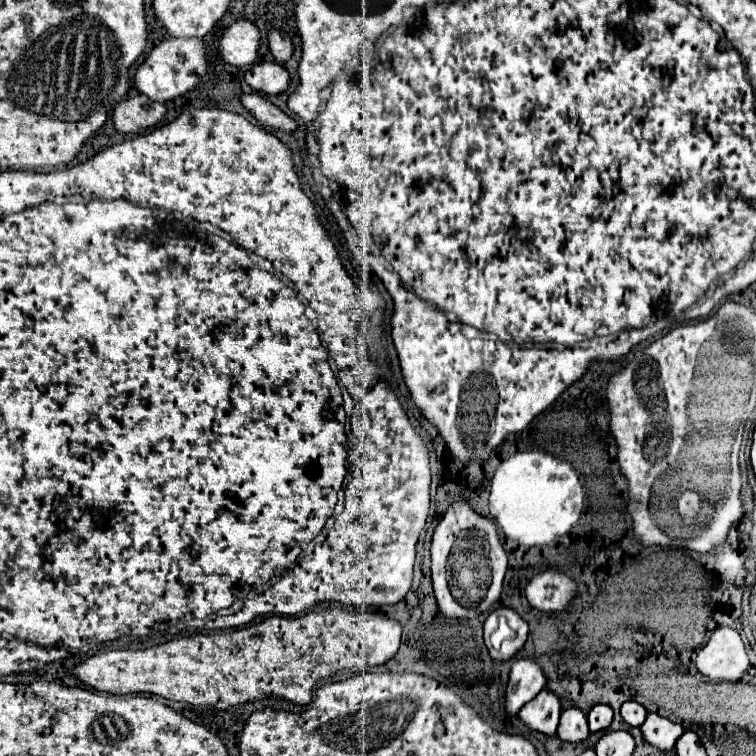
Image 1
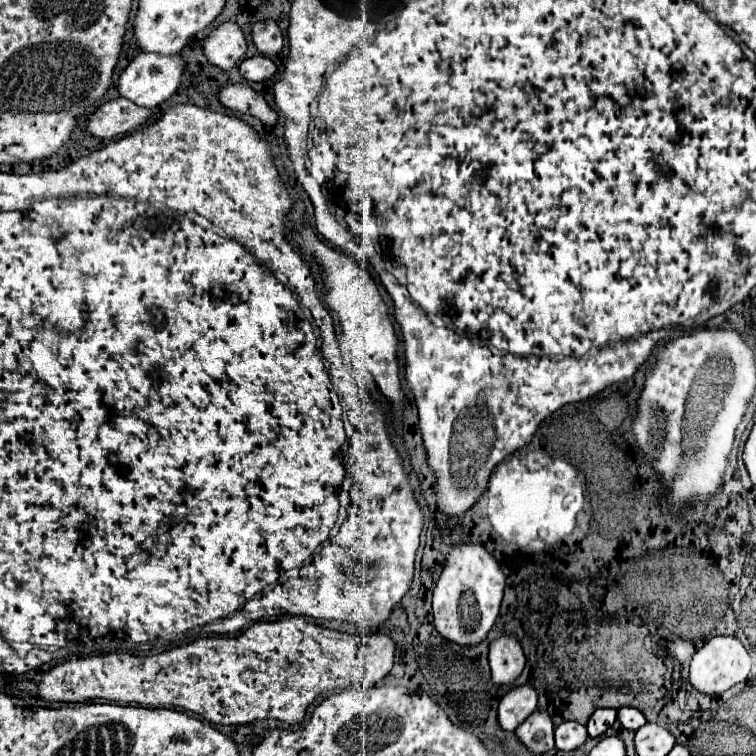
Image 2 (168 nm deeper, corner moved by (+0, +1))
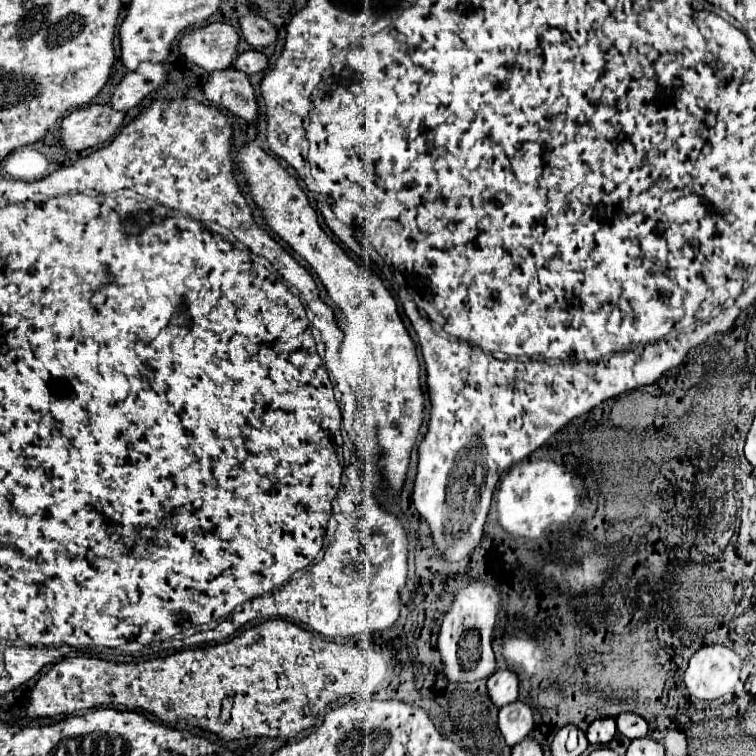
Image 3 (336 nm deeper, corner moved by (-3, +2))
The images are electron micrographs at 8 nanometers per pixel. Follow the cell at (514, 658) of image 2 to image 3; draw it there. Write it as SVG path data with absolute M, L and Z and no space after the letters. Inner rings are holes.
M496 670L488 678L488 694L492 702L502 708L518 698L518 676L512 670Z

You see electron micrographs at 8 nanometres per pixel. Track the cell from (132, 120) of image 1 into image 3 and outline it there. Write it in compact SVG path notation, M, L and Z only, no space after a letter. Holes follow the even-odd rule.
M92 104L78 108L62 120L62 142L68 150L84 150L110 140L124 126L126 112L114 110L110 104Z

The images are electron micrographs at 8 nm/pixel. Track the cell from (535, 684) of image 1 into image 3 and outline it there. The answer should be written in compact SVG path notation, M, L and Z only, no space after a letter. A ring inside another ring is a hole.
M512 702L510 706L500 708L498 714L498 726L502 736L510 746L520 742L534 726L534 714L532 708L524 702Z

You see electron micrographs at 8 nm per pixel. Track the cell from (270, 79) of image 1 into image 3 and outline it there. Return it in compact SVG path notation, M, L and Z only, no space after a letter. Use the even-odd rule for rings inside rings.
M248 50L248 52L240 54L240 56L234 60L234 66L236 66L236 70L246 72L246 74L250 76L250 74L264 72L266 66L268 66L268 58L266 58L262 52L258 52L258 50Z

